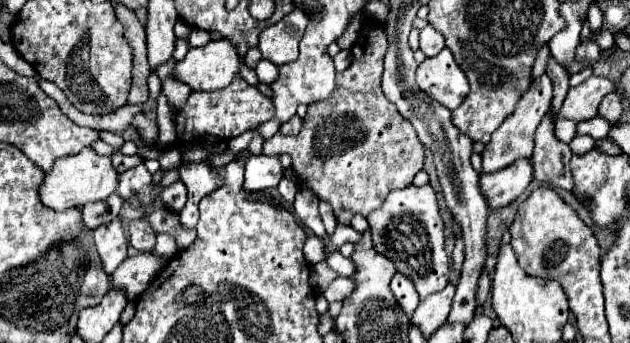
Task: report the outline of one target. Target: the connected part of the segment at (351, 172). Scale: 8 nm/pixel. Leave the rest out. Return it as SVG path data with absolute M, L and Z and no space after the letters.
M378 22L364 24L362 34L352 46L354 58L350 66L338 72L334 94L308 106L300 134L284 136L278 132L264 142L264 155L292 156L298 182L314 190L320 200L328 200L338 224L344 226L350 226L352 216L368 216L380 208L392 190L410 186L424 166L424 146L416 130L382 94L380 78L386 48L388 42L382 26Z

